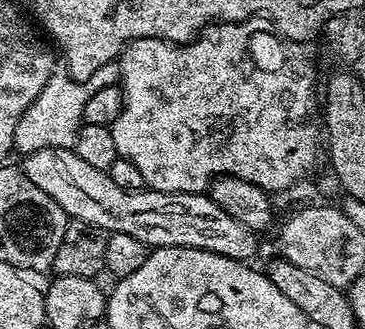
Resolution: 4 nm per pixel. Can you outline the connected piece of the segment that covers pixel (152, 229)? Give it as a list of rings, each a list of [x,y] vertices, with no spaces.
[[[71,147],[38,149],[34,153],[23,156],[22,170],[26,173],[26,177],[30,177],[30,181],[34,181],[34,185],[38,185],[38,189],[42,189],[42,193],[46,193],[46,197],[54,197],[54,201],[62,205],[69,220],[89,223],[105,233],[130,233],[130,237],[138,237],[138,241],[142,241],[149,249],[157,247],[202,248],[203,251],[218,253],[240,262],[251,260],[250,257],[256,251],[257,236],[241,222],[234,220],[234,217],[218,206],[211,196],[203,192],[174,194],[151,189],[143,191],[121,189],[118,185],[114,185],[107,171],[94,169],[94,165],[82,161],[82,157],[78,157],[76,150]]]

